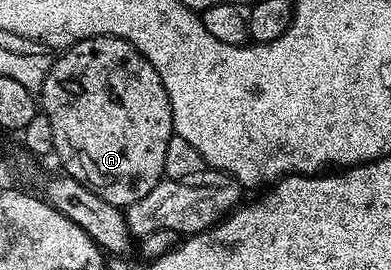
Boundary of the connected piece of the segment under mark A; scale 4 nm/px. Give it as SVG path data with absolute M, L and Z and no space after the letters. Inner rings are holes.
M94 36L88 40L77 42L68 52L58 56L41 89L41 112L42 115L49 118L49 122L53 122L54 155L59 156L60 162L63 163L62 171L77 182L84 184L85 187L93 189L101 198L105 198L105 202L126 209L128 204L145 198L145 194L149 194L149 190L153 190L153 186L157 186L159 181L164 179L165 146L169 146L169 138L175 131L169 94L165 90L157 70L153 70L151 63L129 42L116 36Z

